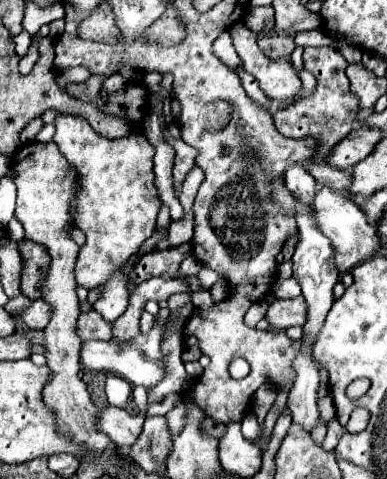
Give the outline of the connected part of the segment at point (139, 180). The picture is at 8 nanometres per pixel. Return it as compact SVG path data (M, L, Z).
M58 113L54 125L54 143L74 169L78 181L78 191L72 203L74 225L86 235L86 243L76 259L74 275L80 287L94 289L134 255L156 229L156 215L162 203L152 173L154 147L142 135L104 139L86 119L74 115Z

